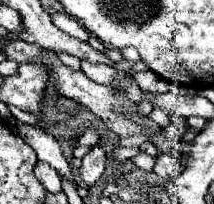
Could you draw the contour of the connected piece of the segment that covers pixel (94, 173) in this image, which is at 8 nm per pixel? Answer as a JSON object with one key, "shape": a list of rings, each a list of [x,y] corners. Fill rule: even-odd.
{"shape":[[[94,147],[84,159],[82,159],[82,167],[80,167],[80,177],[82,181],[92,187],[104,173],[106,169],[106,151],[102,147]]]}

